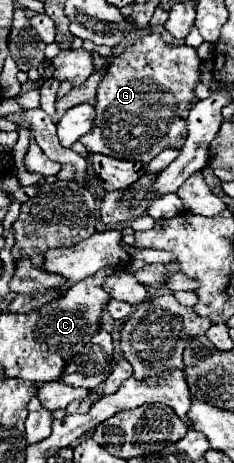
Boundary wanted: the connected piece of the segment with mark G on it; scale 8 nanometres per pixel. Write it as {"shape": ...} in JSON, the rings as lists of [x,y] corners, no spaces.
{"shape":[[[147,34],[147,36],[139,38],[133,46],[125,48],[111,62],[111,66],[97,90],[97,102],[95,102],[97,116],[95,116],[93,128],[79,142],[89,152],[99,152],[99,154],[105,154],[111,158],[133,160],[133,162],[149,162],[165,148],[179,150],[187,136],[185,116],[189,116],[189,108],[193,108],[193,104],[197,104],[193,88],[201,80],[199,64],[201,64],[201,60],[197,56],[197,50],[191,46],[185,46],[185,44],[183,46],[167,46],[161,40],[161,34]]]}

